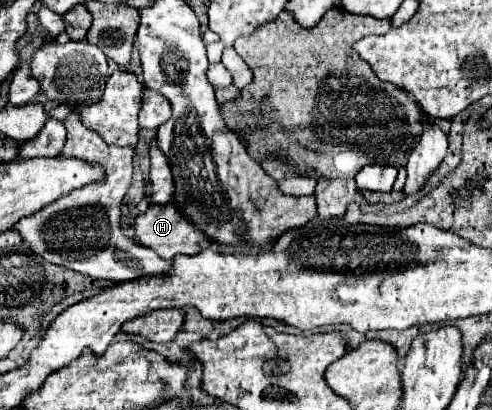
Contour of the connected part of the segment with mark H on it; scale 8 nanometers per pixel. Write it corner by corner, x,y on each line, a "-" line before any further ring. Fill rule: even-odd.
165,203
165,205
151,205
147,209
147,213
139,215
133,223
135,229
135,239
137,243
145,243
147,247
155,249
165,261
171,261
173,255
195,255
199,253
203,247
215,247
211,243
211,239
205,239
203,243
199,241
199,233
193,229
193,223
181,213
181,209
175,203

